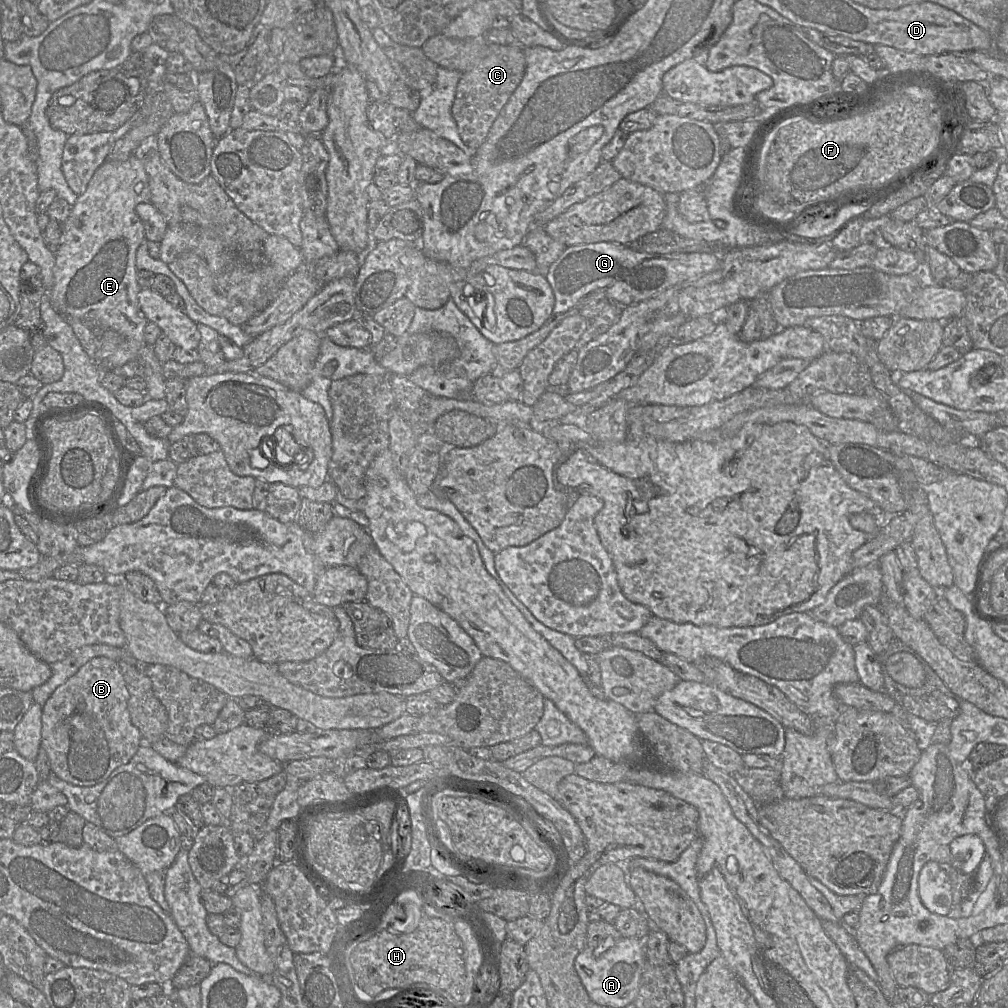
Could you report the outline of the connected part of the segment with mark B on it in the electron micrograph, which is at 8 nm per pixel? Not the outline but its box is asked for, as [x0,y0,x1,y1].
[41,657,144,786]

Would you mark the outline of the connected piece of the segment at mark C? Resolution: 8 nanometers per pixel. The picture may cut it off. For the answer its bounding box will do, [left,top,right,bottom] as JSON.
[452,44,526,150]

